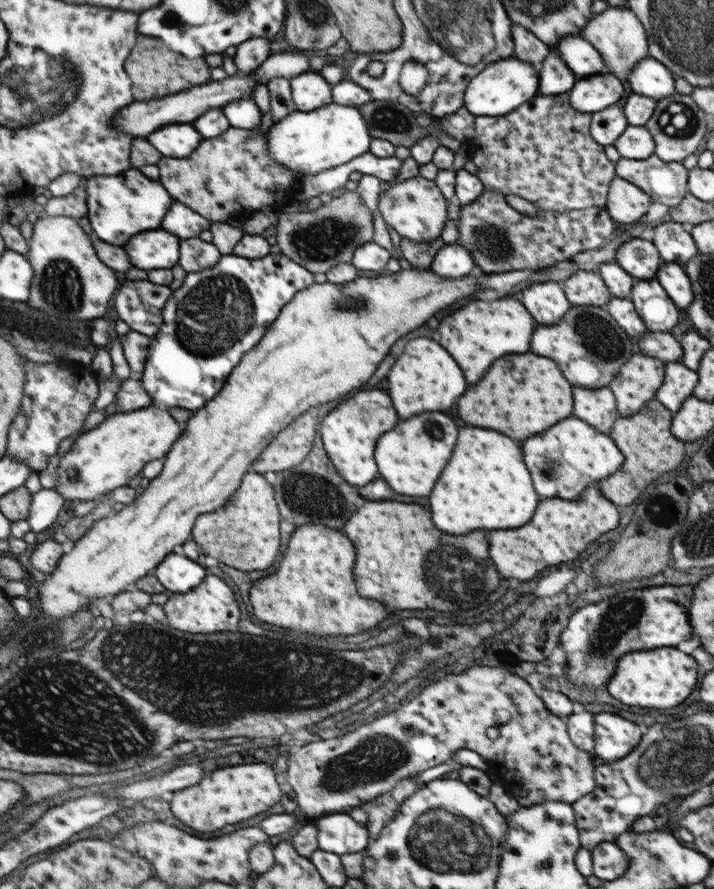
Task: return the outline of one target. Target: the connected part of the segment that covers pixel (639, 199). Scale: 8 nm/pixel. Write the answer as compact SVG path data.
M615 176L609 184L605 209L613 221L630 224L646 215L653 204L652 199L639 186Z

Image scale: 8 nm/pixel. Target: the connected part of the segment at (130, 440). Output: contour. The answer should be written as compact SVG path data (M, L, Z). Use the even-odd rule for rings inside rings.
M152 404L144 408L128 411L125 413L116 413L106 417L106 420L98 424L95 428L85 431L73 442L70 451L66 452L57 469L58 484L55 489L65 500L94 500L100 494L108 494L126 486L132 476L138 475L138 472L144 468L147 462L161 459L168 454L175 442L183 434L183 427L176 423L174 415L166 408L157 404Z

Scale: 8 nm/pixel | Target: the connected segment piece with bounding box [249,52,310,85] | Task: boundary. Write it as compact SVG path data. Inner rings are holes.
M276 53L270 55L258 68L250 71L259 82L267 84L276 77L287 79L306 73L309 68L309 56L304 53Z

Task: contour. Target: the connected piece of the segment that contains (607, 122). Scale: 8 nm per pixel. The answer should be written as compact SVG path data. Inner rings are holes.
M614 103L600 112L593 113L590 130L594 142L605 147L616 143L628 125L623 106Z

